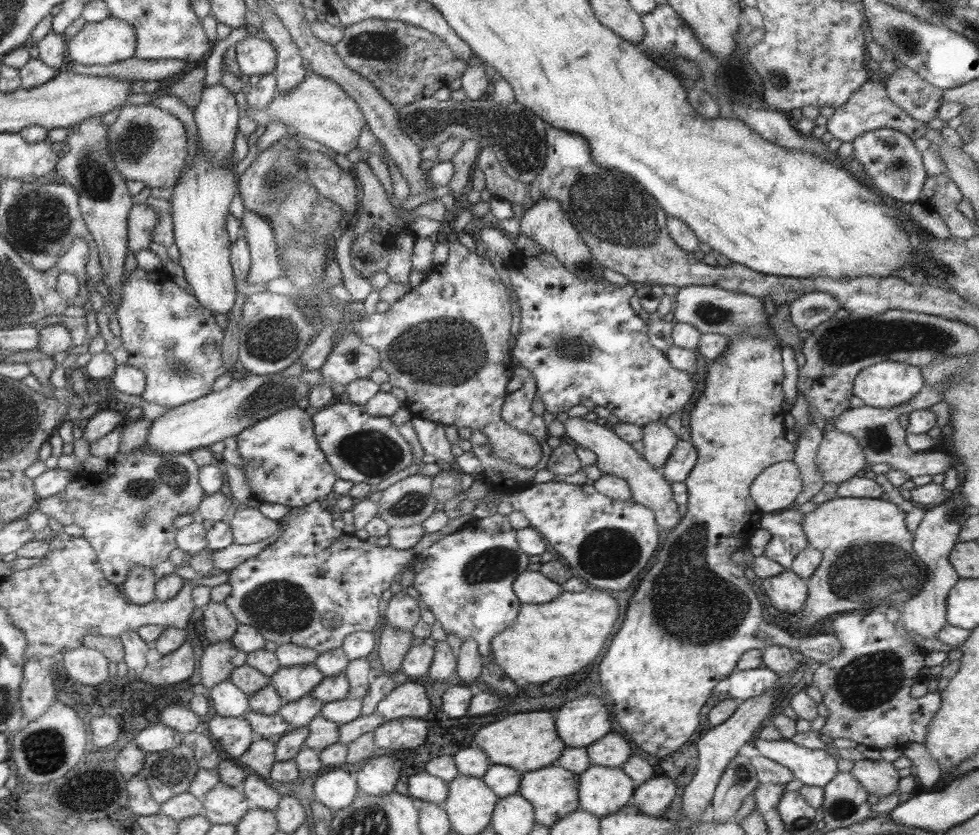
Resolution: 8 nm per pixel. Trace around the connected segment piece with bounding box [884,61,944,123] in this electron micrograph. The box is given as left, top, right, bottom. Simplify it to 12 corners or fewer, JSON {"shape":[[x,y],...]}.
{"shape":[[907,66],[884,84],[887,98],[919,122],[937,117],[942,90]]}

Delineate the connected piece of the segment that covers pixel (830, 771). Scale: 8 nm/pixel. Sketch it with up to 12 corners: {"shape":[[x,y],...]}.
{"shape":[[755,739],[759,755],[793,780],[823,789],[836,758],[790,740]]}

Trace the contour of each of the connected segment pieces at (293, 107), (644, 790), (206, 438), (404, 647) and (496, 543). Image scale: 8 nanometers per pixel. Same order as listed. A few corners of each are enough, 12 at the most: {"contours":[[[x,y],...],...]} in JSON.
{"contours":[[[313,73],[245,116],[336,154],[357,148],[366,126],[337,83]],[[655,776],[636,786],[631,804],[661,817],[675,796],[675,784]],[[282,373],[229,386],[151,420],[142,447],[183,454],[297,405]],[[384,623],[377,654],[385,672],[397,672],[413,635]],[[505,515],[471,518],[415,555],[411,586],[446,634],[516,618],[527,570]]]}

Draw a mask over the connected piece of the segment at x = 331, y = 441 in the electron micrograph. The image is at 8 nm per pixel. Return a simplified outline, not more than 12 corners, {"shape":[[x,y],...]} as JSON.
{"shape":[[339,402],[311,420],[337,478],[374,487],[413,460],[389,417]]}

